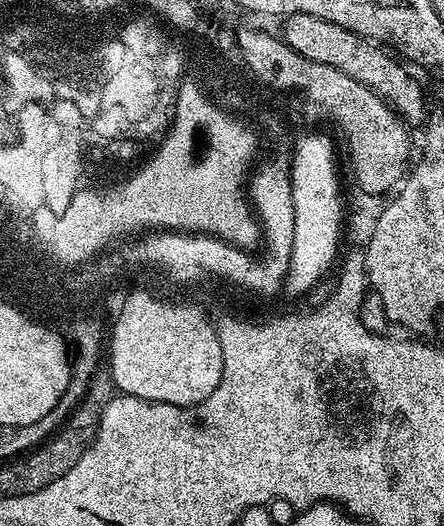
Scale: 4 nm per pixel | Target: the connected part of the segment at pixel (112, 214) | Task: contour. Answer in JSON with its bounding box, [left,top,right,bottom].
[41,87,262,263]

